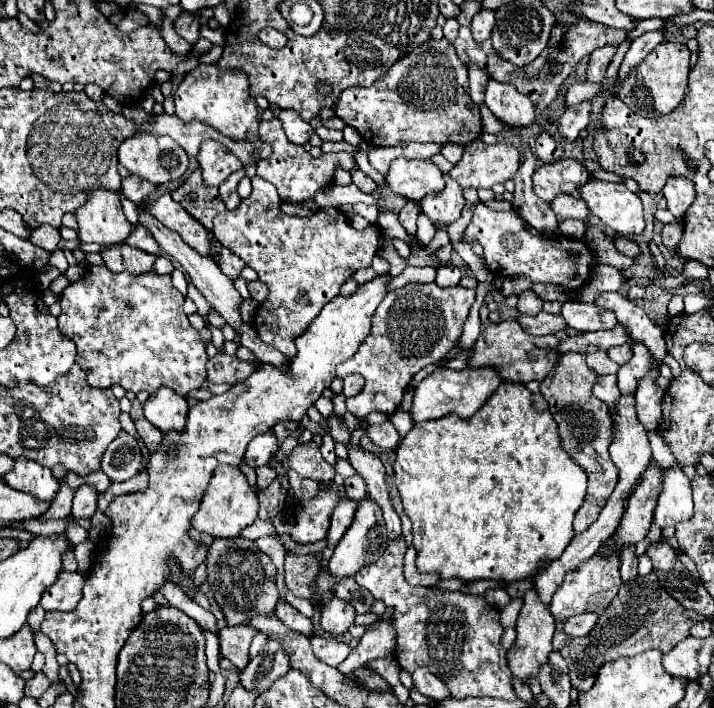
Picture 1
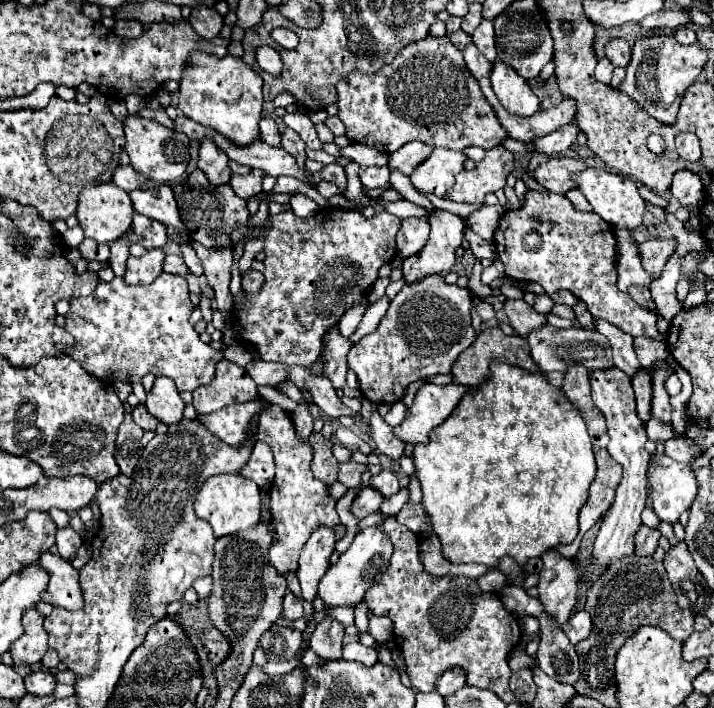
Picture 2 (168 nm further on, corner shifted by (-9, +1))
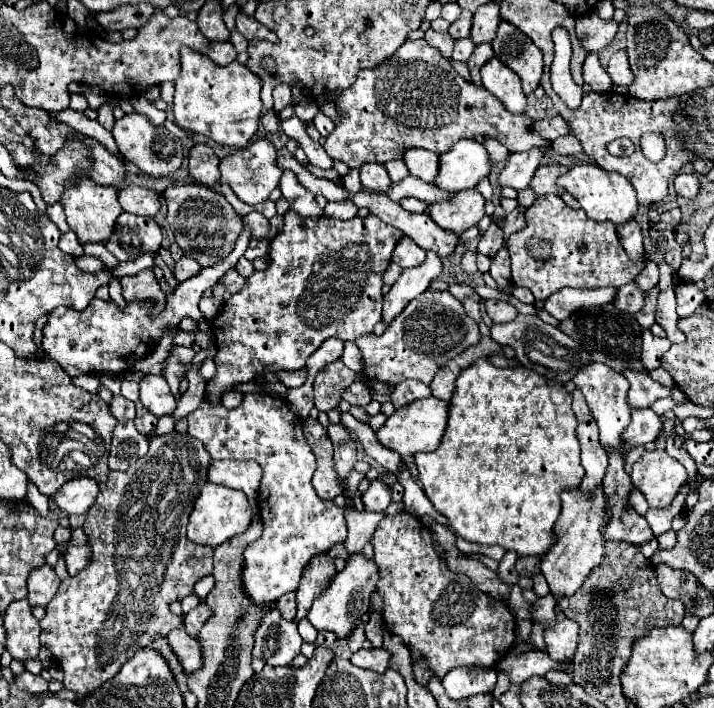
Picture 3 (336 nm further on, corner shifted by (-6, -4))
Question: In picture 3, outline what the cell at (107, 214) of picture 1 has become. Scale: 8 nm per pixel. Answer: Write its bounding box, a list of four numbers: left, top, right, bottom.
[61,177,123,243]

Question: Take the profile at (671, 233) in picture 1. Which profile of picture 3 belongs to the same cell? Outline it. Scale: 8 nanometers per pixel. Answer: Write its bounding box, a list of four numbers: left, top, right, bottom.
[635,261,659,293]

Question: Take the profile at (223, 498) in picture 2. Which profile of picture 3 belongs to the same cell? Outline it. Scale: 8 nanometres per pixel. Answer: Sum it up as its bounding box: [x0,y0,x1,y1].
[187,483,253,547]

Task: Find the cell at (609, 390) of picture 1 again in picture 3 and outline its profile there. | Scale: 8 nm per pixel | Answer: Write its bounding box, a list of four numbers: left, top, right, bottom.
[573,363,631,451]

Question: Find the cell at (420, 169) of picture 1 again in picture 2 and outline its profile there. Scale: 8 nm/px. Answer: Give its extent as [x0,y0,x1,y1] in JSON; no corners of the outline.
[410,148,466,198]

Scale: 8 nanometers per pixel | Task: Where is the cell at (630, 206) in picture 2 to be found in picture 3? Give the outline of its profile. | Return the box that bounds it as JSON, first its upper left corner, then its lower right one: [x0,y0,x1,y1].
[557,163,639,225]

